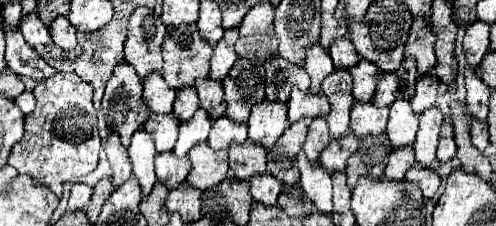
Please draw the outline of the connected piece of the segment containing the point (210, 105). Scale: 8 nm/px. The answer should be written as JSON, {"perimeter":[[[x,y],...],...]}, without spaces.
{"perimeter":[[[199,79],[195,83],[197,95],[199,95],[199,105],[201,109],[207,111],[211,121],[217,121],[219,117],[225,115],[227,103],[223,103],[223,83],[215,83],[213,79]]]}

